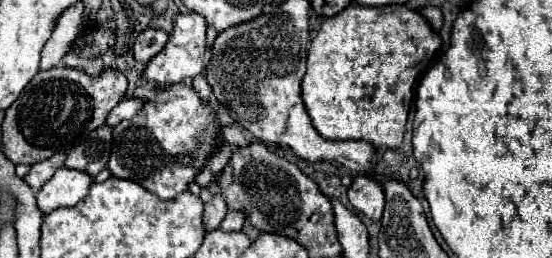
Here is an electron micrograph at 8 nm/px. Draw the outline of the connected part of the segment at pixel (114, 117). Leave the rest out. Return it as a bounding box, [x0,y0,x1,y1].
[106,98,146,126]

